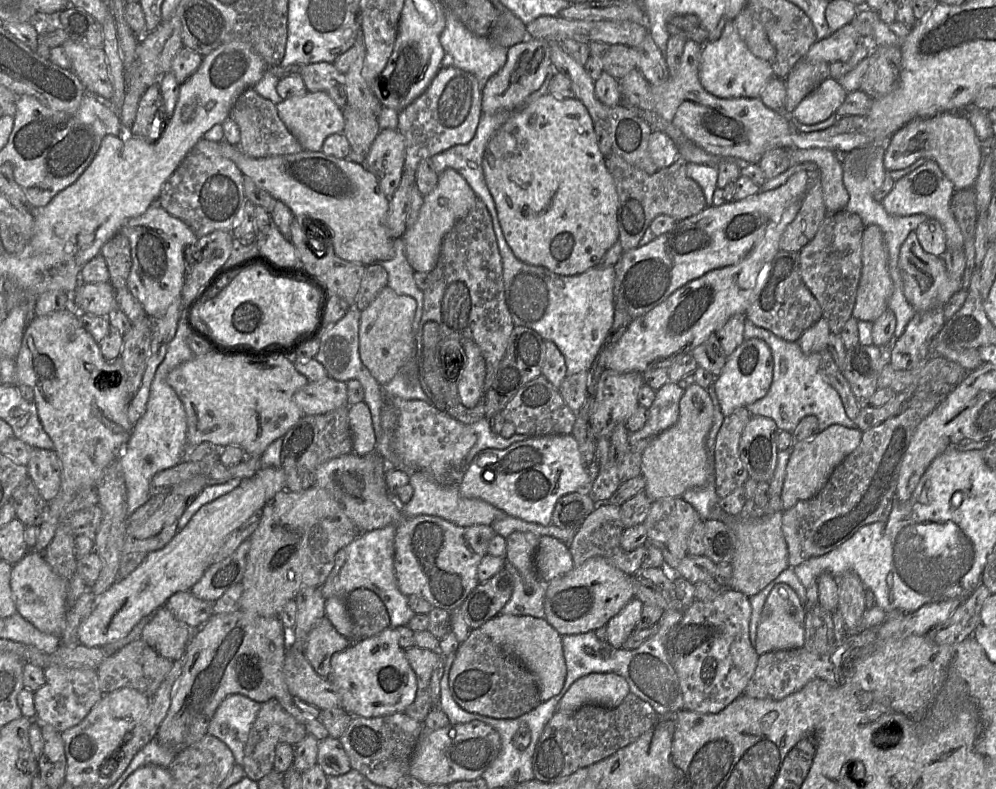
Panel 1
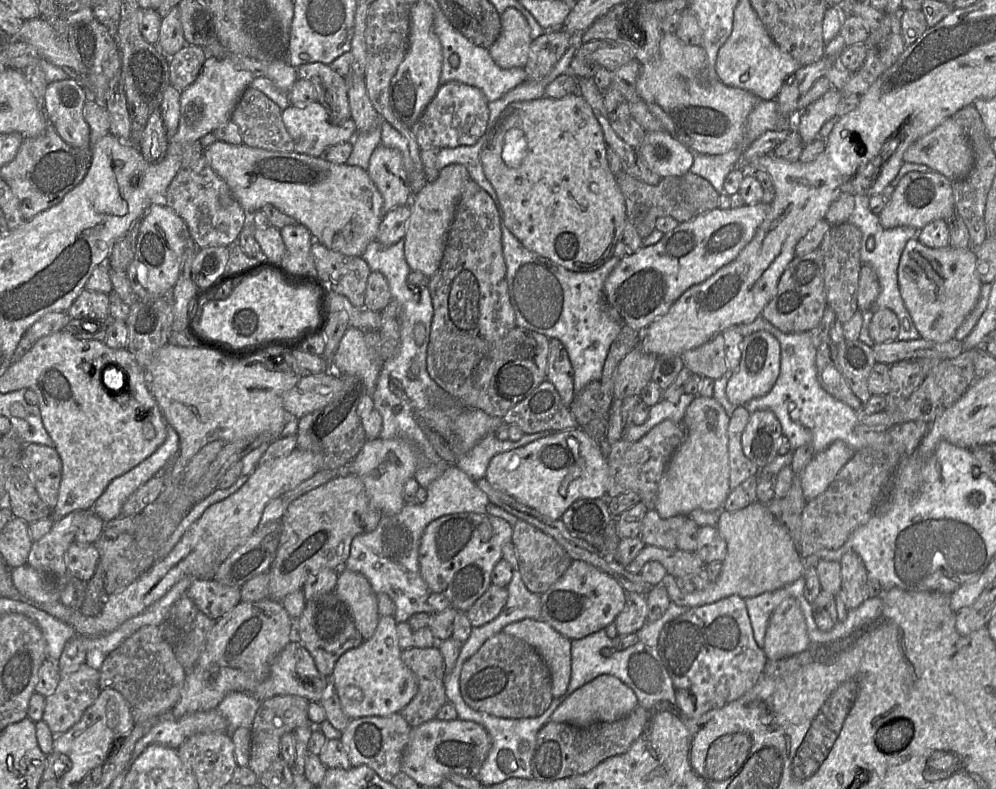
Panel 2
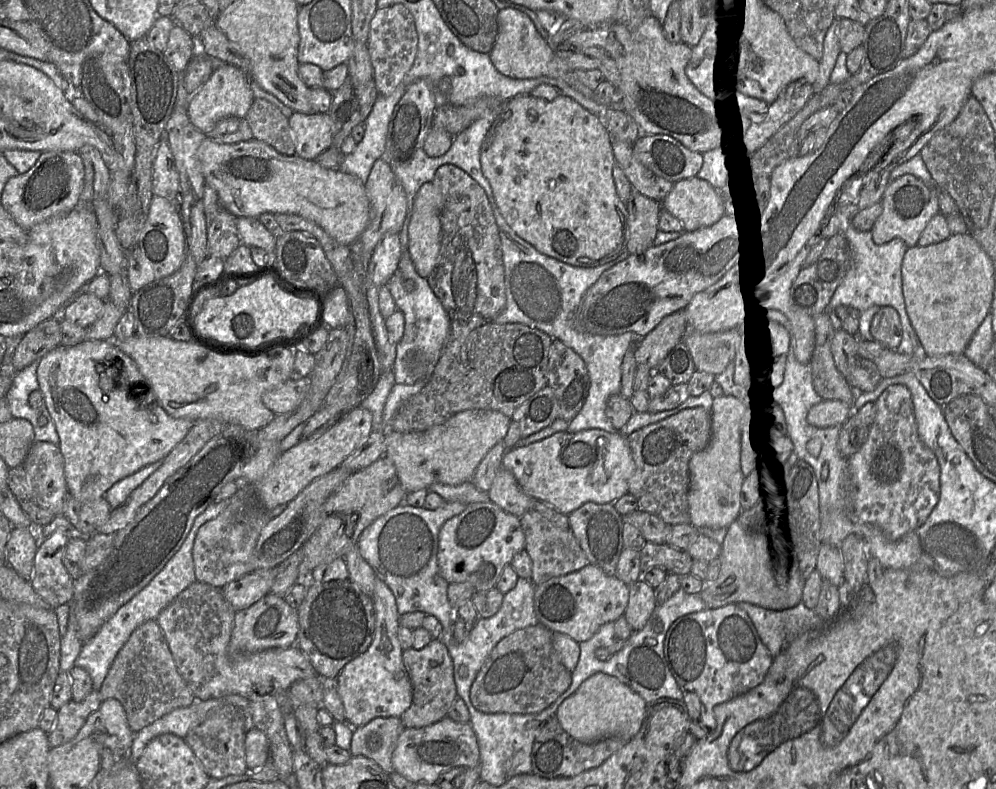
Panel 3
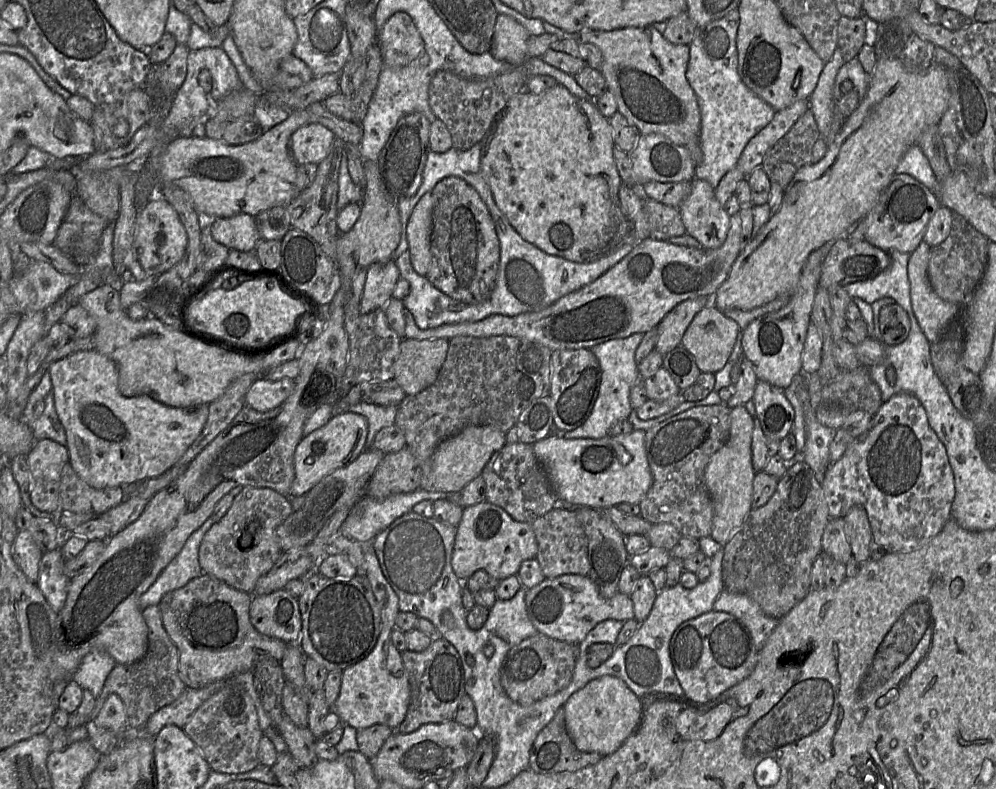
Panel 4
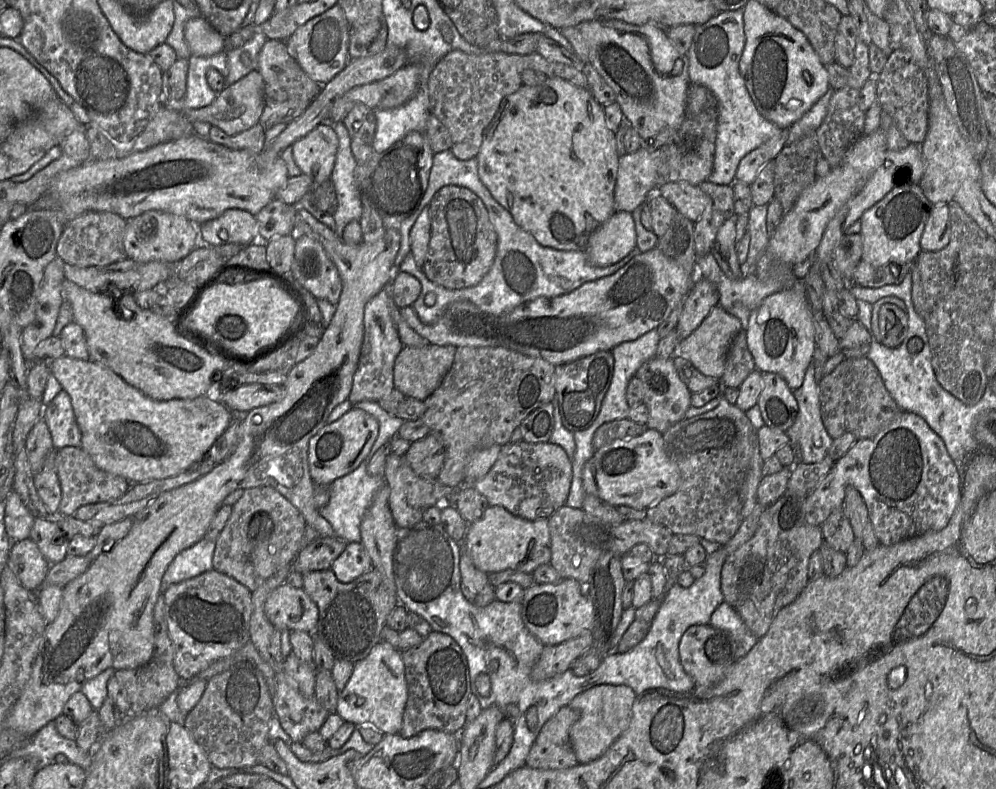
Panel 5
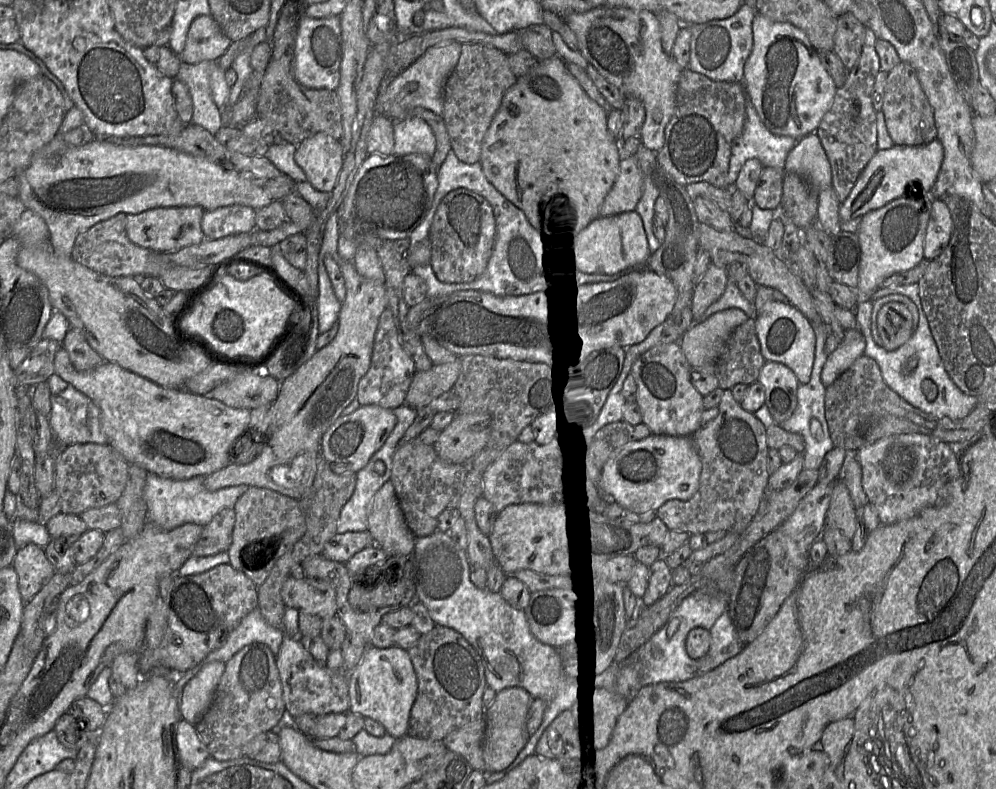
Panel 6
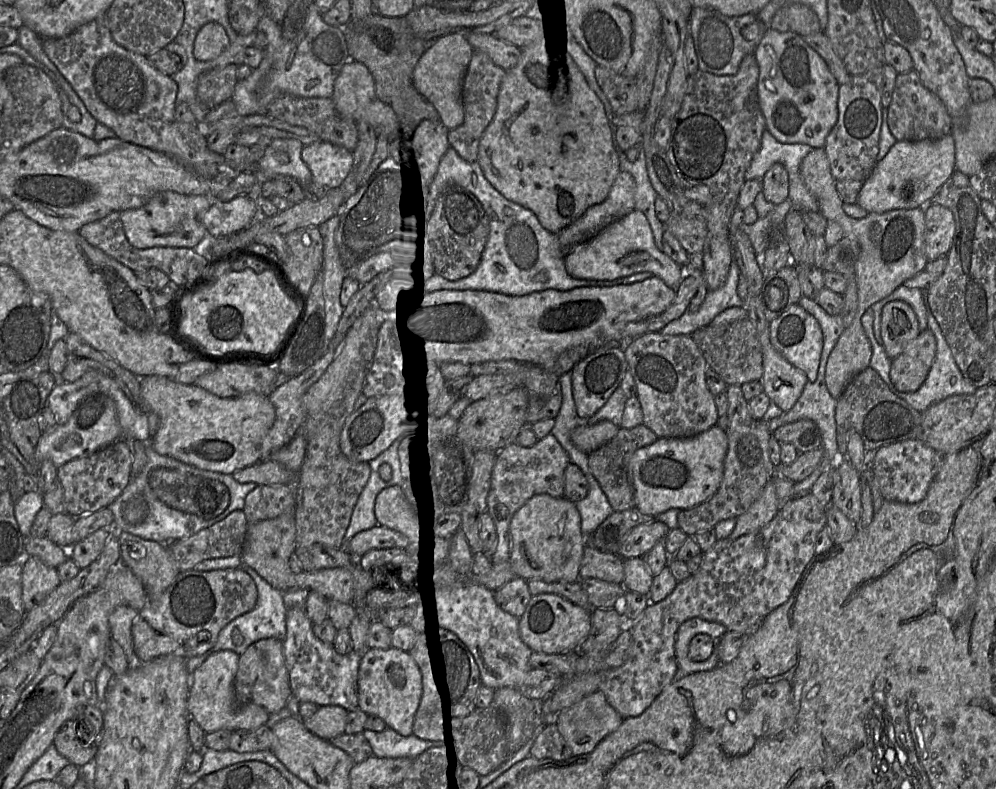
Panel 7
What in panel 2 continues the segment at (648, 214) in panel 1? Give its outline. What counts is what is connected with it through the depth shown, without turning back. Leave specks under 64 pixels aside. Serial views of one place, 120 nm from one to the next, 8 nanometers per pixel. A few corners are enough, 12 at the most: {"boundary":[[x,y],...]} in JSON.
{"boundary":[[690,171],[646,184],[615,177],[626,219],[642,239],[660,217],[684,223],[720,193]]}

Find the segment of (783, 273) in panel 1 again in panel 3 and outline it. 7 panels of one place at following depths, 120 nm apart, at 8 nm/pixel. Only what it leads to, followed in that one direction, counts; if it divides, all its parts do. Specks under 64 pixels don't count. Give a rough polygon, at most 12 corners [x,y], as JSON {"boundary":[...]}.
{"boundary":[[845,233],[829,238],[790,290],[813,317],[826,312],[850,270]]}

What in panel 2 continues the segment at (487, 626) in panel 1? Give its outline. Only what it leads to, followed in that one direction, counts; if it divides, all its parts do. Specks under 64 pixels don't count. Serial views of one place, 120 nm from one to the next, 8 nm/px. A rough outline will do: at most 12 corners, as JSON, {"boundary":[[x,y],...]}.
{"boundary":[[542,619],[502,632],[527,642],[551,674],[553,697],[571,678],[571,640]]}

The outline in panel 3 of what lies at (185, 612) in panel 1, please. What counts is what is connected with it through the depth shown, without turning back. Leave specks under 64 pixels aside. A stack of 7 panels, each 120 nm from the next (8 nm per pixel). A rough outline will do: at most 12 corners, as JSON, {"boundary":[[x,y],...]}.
{"boundary":[[275,568],[257,569],[221,588],[235,611],[270,593]]}

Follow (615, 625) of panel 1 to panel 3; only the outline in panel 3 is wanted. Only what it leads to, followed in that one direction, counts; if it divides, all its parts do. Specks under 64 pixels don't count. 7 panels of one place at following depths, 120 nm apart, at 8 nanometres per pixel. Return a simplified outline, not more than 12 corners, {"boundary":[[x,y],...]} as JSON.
{"boundary":[[640,579],[629,585],[623,617],[641,630],[656,607],[655,589]]}

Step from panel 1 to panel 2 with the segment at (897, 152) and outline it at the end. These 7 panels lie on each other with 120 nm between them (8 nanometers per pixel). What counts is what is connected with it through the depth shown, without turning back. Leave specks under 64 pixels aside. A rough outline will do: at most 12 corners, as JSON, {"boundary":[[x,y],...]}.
{"boundary":[[950,117],[911,144],[903,162],[925,165],[953,182],[974,154]]}

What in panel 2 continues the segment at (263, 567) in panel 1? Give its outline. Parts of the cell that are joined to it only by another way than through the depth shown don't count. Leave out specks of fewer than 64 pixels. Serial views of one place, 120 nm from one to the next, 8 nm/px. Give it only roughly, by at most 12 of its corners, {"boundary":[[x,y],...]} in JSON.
{"boundary":[[340,475],[292,501],[267,572],[281,601],[343,568],[382,513]]}

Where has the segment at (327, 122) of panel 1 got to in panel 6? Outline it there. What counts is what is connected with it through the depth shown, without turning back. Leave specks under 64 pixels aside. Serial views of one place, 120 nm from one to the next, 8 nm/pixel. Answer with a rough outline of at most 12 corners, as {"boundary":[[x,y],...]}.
{"boundary":[[317,133],[296,146],[306,181],[329,194],[341,142]]}

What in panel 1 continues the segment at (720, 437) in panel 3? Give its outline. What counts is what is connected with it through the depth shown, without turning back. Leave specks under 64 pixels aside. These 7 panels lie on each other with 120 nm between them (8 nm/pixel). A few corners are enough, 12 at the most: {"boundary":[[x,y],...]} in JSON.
{"boundary":[[696,383],[678,422],[642,455],[652,502],[682,497],[713,474],[706,448],[714,416]]}

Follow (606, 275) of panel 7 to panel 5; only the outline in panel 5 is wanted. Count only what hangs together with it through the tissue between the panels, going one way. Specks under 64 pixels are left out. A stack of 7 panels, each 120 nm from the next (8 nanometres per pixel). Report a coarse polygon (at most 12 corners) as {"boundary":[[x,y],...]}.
{"boundary":[[614,212],[589,237],[584,252],[598,267],[636,248],[630,212]]}

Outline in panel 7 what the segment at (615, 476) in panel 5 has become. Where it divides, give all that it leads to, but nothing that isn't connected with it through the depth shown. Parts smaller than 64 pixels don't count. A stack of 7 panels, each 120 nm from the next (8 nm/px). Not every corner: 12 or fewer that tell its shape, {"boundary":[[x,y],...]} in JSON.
{"boundary":[[717,425],[658,438],[630,461],[636,508],[689,509],[720,487]]}

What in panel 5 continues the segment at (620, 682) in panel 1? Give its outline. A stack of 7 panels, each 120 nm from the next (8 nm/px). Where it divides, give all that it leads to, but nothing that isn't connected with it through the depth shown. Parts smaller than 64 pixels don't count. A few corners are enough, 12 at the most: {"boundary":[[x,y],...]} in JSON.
{"boundary":[[601,684],[572,699],[578,763],[596,760],[630,723],[637,694]]}

